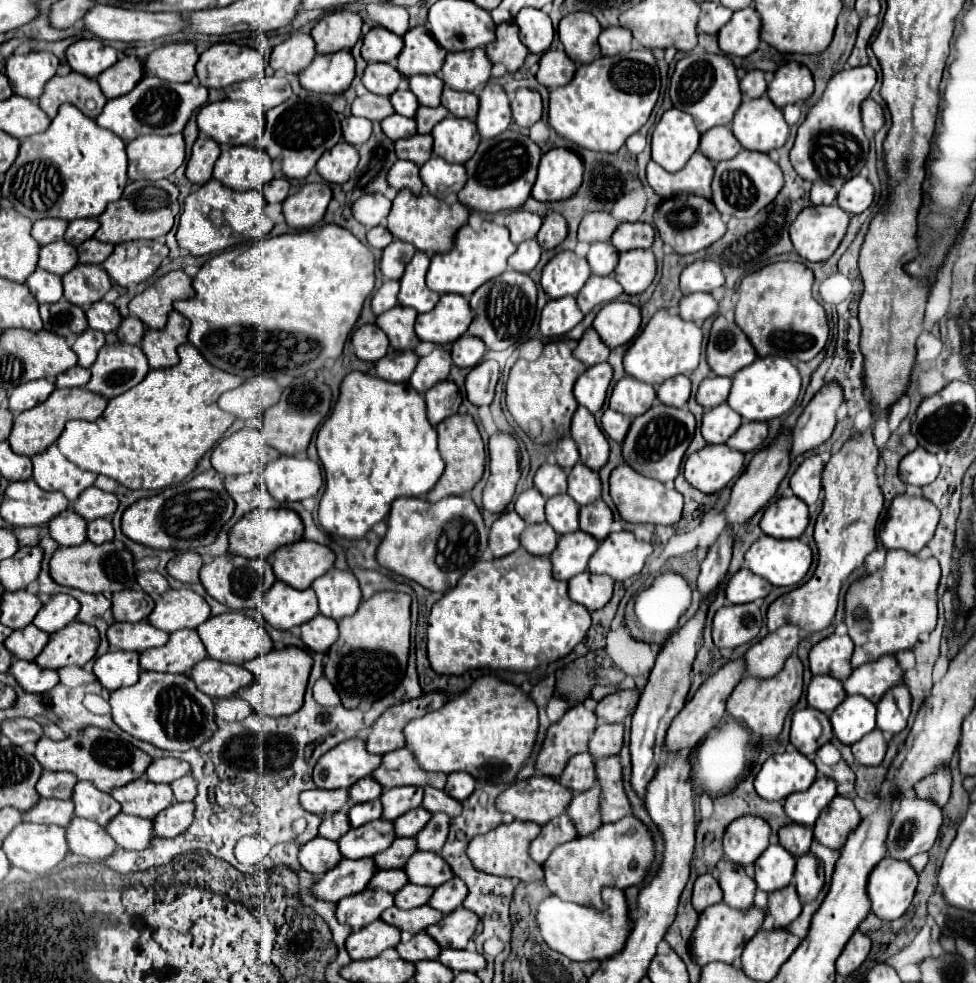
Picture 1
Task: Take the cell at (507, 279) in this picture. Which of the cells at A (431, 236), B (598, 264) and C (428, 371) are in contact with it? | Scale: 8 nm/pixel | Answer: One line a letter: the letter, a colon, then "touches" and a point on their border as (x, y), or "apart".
A: apart
B: apart
C: apart

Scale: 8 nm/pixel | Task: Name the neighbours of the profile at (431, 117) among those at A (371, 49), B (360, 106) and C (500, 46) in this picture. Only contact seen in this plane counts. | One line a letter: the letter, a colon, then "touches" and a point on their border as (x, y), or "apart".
A: apart
B: apart
C: apart

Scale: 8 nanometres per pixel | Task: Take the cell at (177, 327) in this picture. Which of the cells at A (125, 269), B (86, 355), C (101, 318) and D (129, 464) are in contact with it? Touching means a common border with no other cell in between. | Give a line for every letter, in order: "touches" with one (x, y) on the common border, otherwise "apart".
A: apart
B: apart
C: apart
D: touches (174, 364)

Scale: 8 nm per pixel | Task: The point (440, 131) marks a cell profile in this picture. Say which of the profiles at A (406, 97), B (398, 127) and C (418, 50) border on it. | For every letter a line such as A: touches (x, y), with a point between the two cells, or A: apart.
A: apart
B: apart
C: apart

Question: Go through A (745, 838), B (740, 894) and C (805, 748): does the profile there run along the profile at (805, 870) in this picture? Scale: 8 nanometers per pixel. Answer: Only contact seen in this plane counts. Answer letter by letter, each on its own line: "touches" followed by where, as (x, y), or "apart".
A: apart
B: apart
C: apart

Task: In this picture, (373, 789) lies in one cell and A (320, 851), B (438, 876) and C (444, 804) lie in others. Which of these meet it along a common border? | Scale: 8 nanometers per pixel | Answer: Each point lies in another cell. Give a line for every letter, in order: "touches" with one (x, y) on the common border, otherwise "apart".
A: apart
B: apart
C: apart

